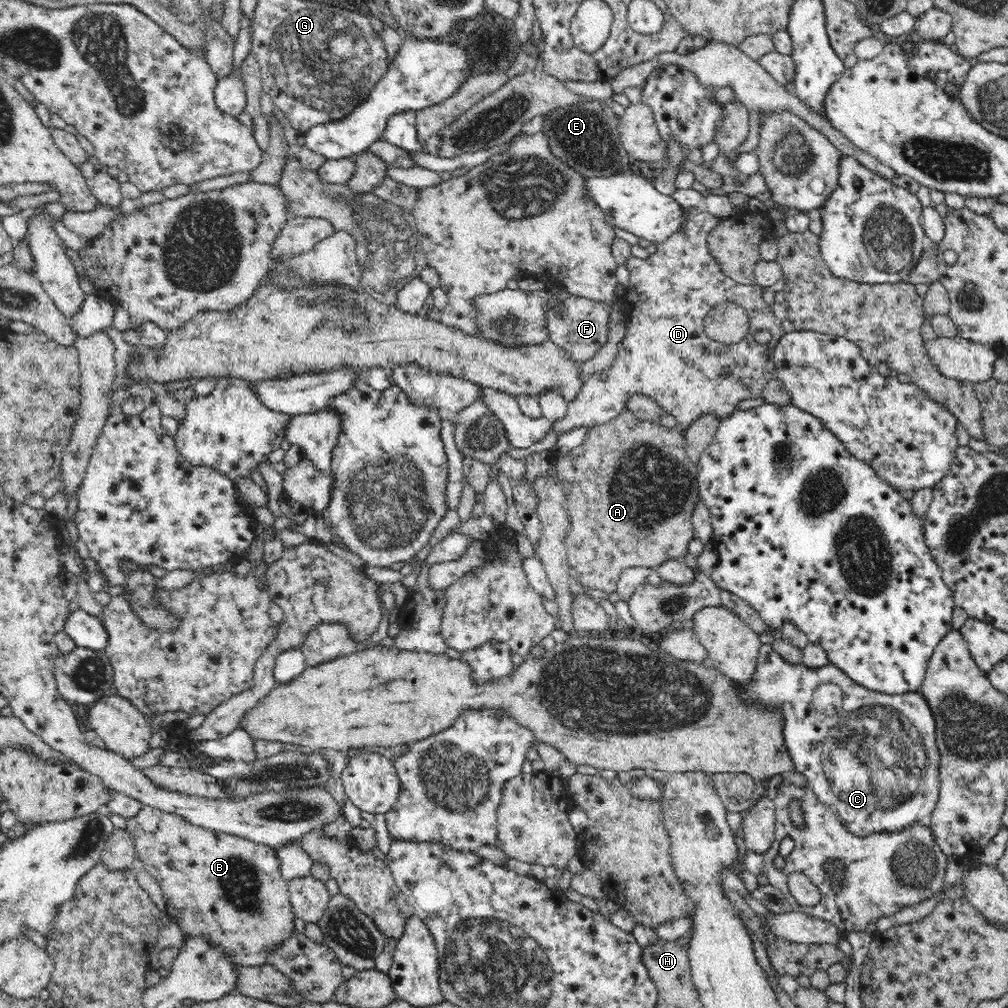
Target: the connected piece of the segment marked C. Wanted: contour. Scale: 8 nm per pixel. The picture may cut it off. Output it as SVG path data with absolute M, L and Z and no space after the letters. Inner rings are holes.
M763 644L759 650L756 672L747 685L742 685L741 698L747 702L775 706L782 711L785 745L794 761L795 770L806 776L806 786L811 787L820 803L827 805L851 834L868 838L872 834L894 834L901 832L904 826L926 826L931 822L939 798L940 753L935 741L934 717L920 691L891 695L868 690L852 681L837 666L828 664L811 669L804 663L790 664L776 653L773 645ZM826 682L838 684L844 692L844 712L832 730L828 730L828 722L822 714L808 710L812 692Z

